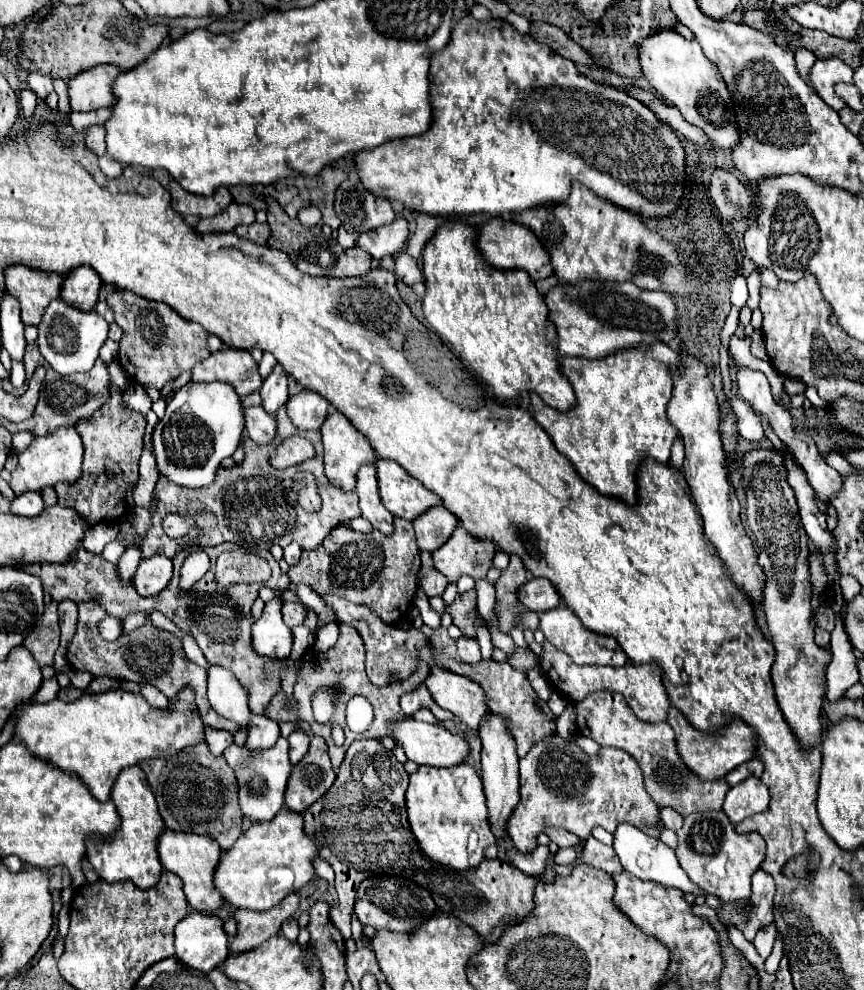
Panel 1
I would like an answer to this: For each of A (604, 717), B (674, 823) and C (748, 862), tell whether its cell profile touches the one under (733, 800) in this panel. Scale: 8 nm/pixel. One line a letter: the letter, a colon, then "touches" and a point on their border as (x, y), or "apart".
A: touches (724, 798)
B: apart
C: touches (727, 817)

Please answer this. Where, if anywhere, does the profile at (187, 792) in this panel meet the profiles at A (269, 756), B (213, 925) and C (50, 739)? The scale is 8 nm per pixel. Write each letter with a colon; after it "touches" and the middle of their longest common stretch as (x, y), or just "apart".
A: touches (235, 784)
B: apart
C: touches (171, 755)

